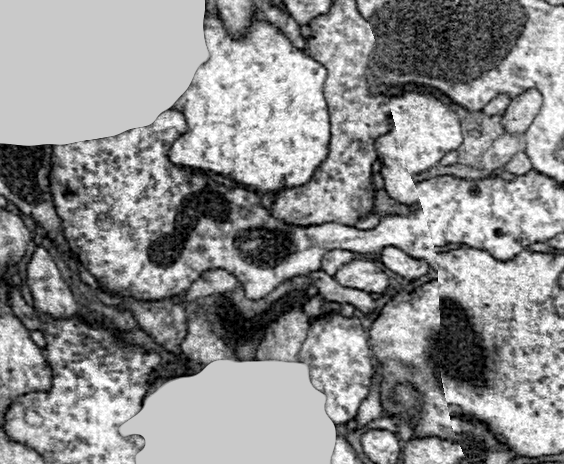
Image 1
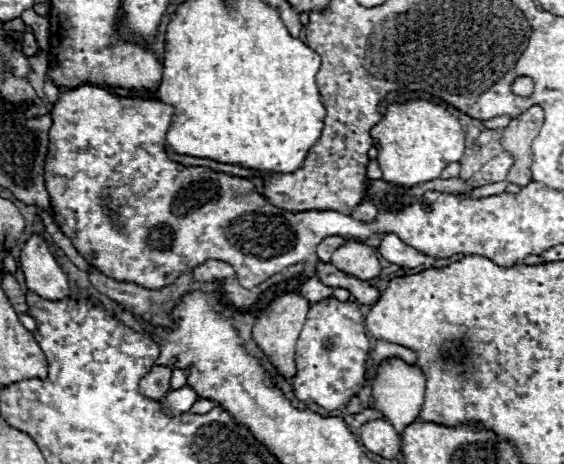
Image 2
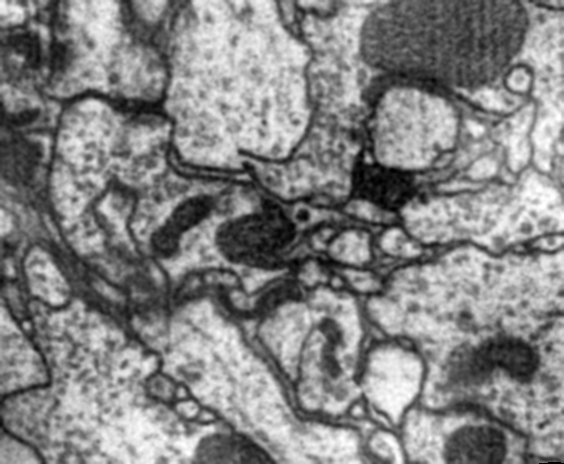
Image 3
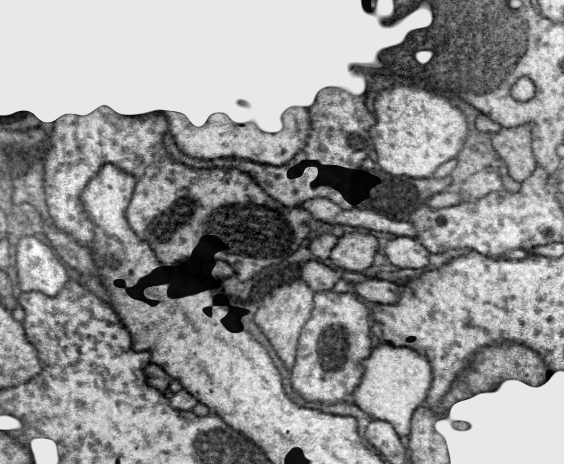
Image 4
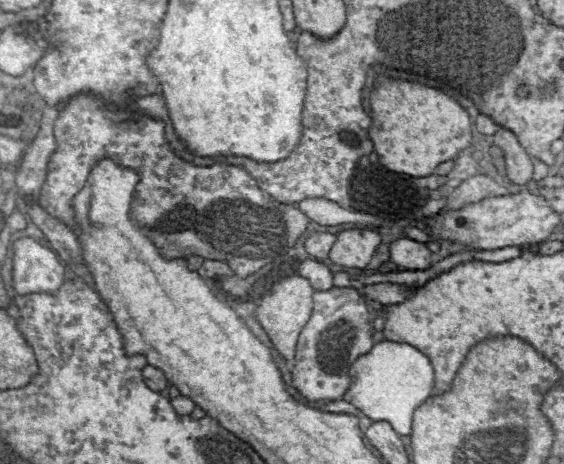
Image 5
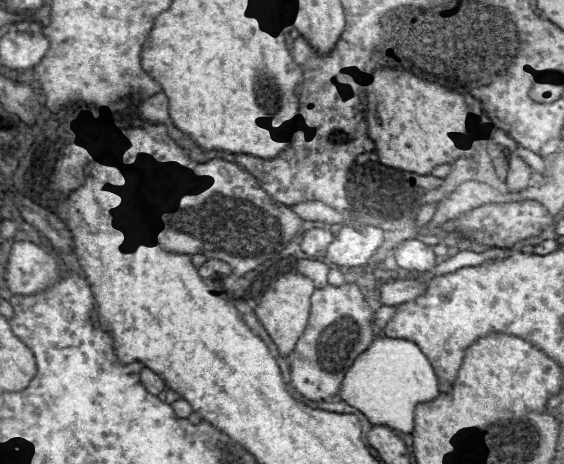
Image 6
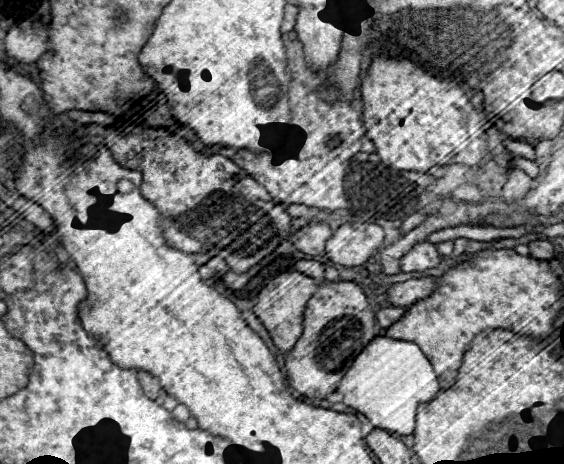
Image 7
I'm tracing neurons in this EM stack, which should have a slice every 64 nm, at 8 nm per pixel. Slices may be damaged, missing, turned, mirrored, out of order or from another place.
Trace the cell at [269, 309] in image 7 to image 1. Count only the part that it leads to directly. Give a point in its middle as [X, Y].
[278, 354]

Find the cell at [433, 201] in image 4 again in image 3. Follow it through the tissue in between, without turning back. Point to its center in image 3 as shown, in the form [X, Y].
[452, 186]

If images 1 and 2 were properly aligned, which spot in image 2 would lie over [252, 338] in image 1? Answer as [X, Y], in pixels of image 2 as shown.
[248, 325]

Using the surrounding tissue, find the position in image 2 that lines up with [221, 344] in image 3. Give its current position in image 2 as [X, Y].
[217, 335]

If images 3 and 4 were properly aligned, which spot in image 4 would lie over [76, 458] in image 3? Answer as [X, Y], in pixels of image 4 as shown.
[72, 449]

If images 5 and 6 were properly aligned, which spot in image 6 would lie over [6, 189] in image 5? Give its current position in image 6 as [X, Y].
[6, 189]

